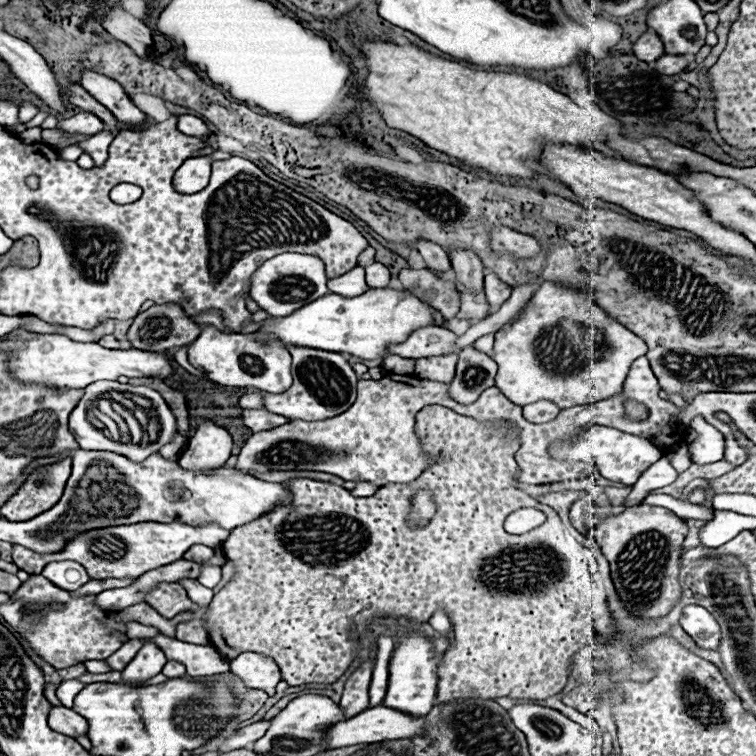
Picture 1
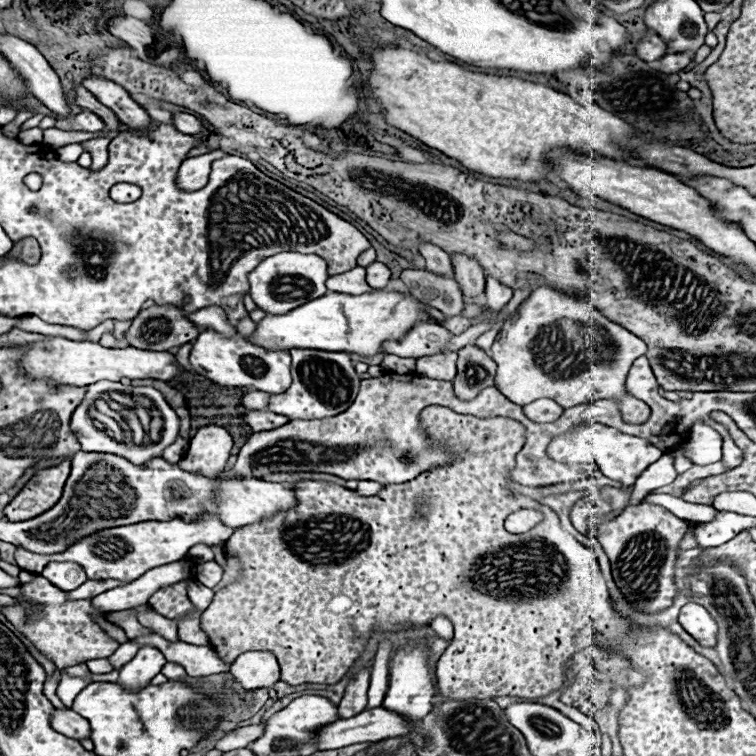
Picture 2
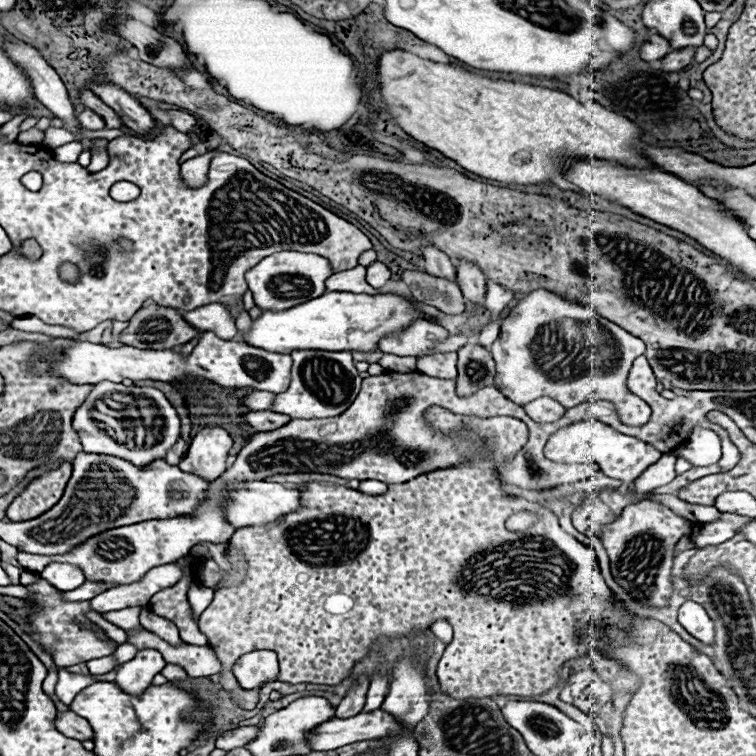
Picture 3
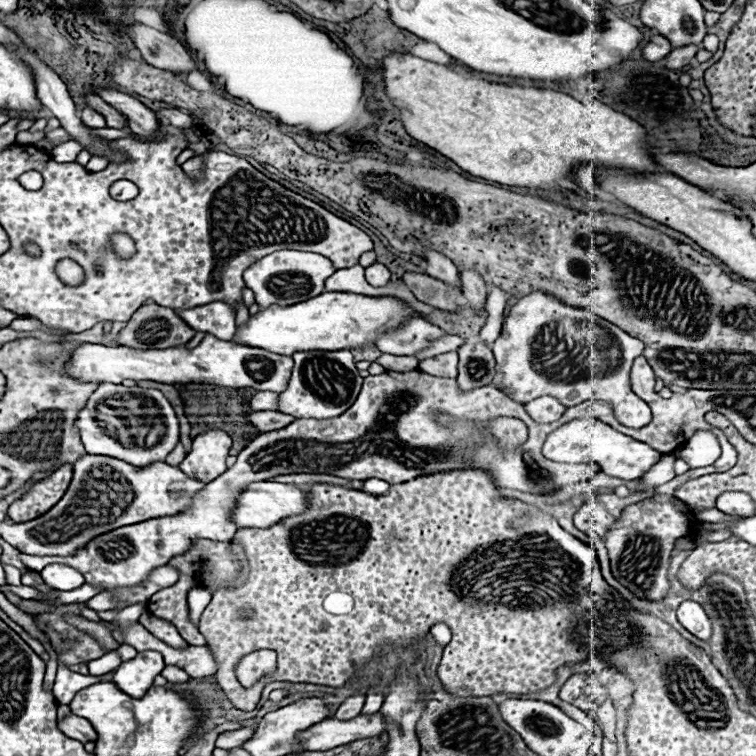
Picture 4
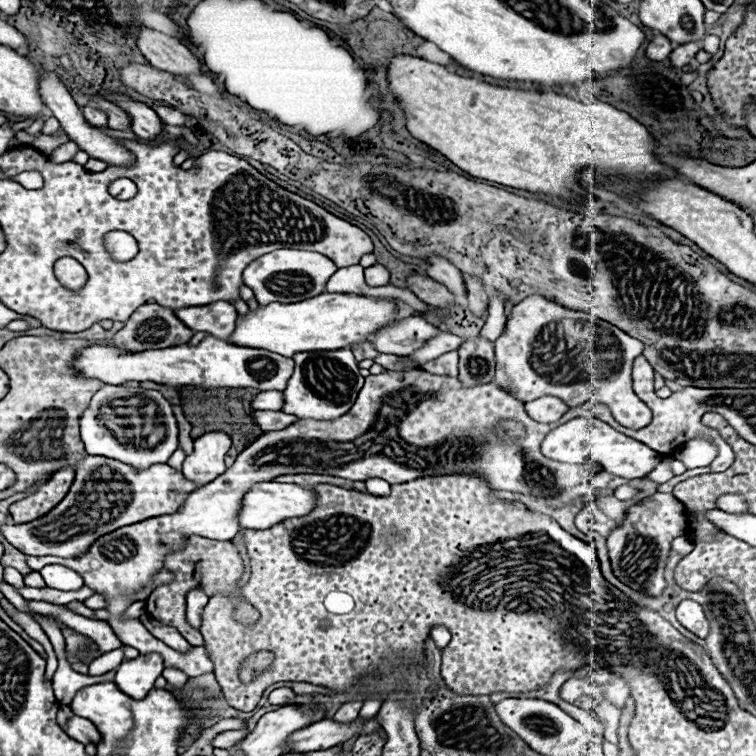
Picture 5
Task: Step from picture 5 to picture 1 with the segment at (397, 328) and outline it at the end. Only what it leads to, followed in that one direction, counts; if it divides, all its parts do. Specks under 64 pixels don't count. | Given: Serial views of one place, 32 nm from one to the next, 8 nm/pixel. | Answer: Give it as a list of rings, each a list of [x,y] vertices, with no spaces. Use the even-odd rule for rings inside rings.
[[[422,326],[416,328],[402,344],[390,344],[390,354],[402,356],[402,358],[426,358],[426,356],[440,356],[450,352],[460,352],[454,348],[454,334],[444,326]]]

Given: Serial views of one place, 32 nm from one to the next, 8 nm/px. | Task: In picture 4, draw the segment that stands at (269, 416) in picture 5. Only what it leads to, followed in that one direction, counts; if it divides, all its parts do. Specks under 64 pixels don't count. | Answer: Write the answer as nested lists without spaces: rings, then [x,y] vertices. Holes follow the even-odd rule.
[[[252,412],[250,414],[252,424],[260,432],[270,432],[270,430],[280,430],[286,428],[290,422],[294,422],[294,416],[284,416],[282,412]]]

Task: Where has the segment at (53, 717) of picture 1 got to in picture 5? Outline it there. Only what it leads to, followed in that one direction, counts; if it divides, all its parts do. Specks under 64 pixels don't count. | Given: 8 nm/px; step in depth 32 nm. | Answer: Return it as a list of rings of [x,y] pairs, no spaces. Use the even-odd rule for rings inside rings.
[[[74,716],[68,720],[68,724],[64,726],[66,734],[72,736],[74,740],[82,742],[82,744],[98,744],[102,740],[102,736],[98,734],[96,726],[86,720],[86,718],[80,718],[80,716]]]

